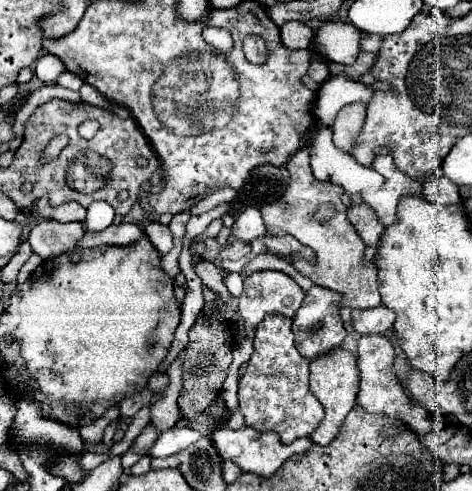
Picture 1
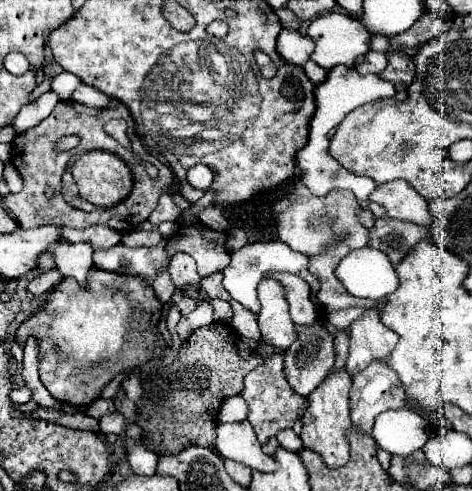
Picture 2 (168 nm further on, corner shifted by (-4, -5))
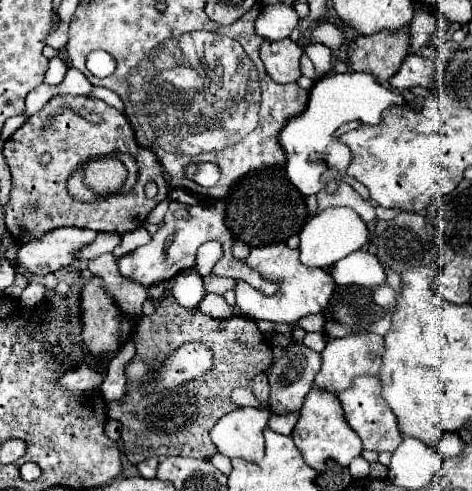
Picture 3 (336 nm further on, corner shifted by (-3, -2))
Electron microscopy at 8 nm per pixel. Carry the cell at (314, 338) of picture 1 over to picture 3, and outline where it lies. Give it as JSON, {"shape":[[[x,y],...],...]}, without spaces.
{"shape":[[[293,342],[285,354],[273,360],[269,370],[271,412],[285,414],[299,410],[303,398],[313,388],[321,366],[321,354],[301,342]]]}

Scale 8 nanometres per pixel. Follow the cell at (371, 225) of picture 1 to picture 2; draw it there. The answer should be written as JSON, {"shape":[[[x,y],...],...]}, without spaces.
{"shape":[[[376,219],[374,227],[370,229],[370,247],[382,251],[388,255],[388,259],[398,265],[408,253],[410,247],[414,249],[420,239],[424,239],[428,235],[428,229],[410,221],[402,221],[402,219]]]}

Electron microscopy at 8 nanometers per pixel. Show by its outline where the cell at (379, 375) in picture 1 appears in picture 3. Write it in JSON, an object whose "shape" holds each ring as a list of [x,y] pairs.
{"shape":[[[357,376],[357,380],[345,392],[341,392],[339,400],[341,400],[347,422],[359,434],[365,450],[395,452],[395,448],[401,444],[403,436],[397,428],[397,418],[395,418],[393,410],[385,404],[385,400],[381,396],[381,380],[377,376]]]}

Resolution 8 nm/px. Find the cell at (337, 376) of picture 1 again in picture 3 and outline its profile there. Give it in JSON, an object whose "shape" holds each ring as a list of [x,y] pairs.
{"shape":[[[313,388],[305,396],[299,422],[295,424],[293,430],[293,440],[299,452],[303,454],[303,460],[317,472],[325,472],[329,460],[337,462],[339,466],[349,466],[351,460],[361,456],[363,450],[357,432],[353,432],[353,428],[345,420],[343,408],[339,404],[339,396],[333,396],[331,392],[317,392],[317,388]]]}

